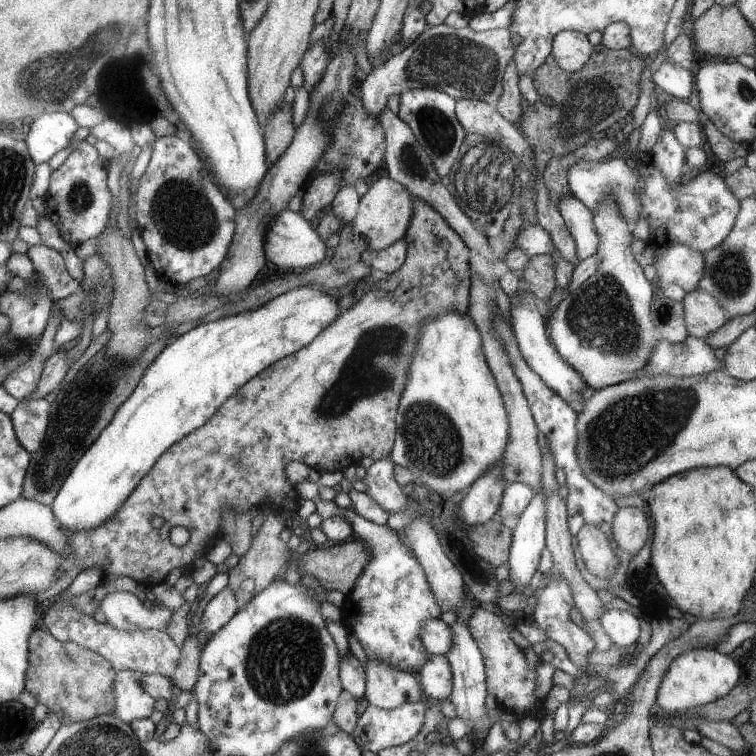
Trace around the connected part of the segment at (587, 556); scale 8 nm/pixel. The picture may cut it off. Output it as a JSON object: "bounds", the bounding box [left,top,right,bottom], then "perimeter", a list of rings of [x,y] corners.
{"bounds":[577,524,620,578],"perimeter":[[[584,524],[577,535],[579,552],[585,566],[598,578],[612,576],[620,566],[620,560],[610,546],[610,539],[594,524]]]}

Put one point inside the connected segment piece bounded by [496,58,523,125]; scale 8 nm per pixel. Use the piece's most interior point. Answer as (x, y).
(509, 106)

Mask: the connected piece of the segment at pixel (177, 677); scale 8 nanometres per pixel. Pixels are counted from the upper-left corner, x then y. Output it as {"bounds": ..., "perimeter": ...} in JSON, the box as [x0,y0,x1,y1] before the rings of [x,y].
{"bounds":[170,631,202,692],"perimeter":[[[192,631],[192,634],[188,636],[188,640],[184,642],[184,646],[181,648],[181,658],[178,667],[174,674],[170,676],[172,684],[182,691],[192,692],[197,684],[202,649],[198,648],[200,642],[196,633],[197,631]]]}

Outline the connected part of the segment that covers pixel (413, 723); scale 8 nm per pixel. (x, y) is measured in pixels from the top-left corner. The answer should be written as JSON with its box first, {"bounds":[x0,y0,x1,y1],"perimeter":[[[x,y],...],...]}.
{"bounds":[353,699,426,754],"perimeter":[[[426,699],[402,704],[392,710],[378,709],[376,706],[370,705],[357,721],[353,731],[354,740],[357,740],[357,744],[362,750],[368,750],[375,754],[386,748],[408,743],[419,734],[424,724],[426,706]]]}

